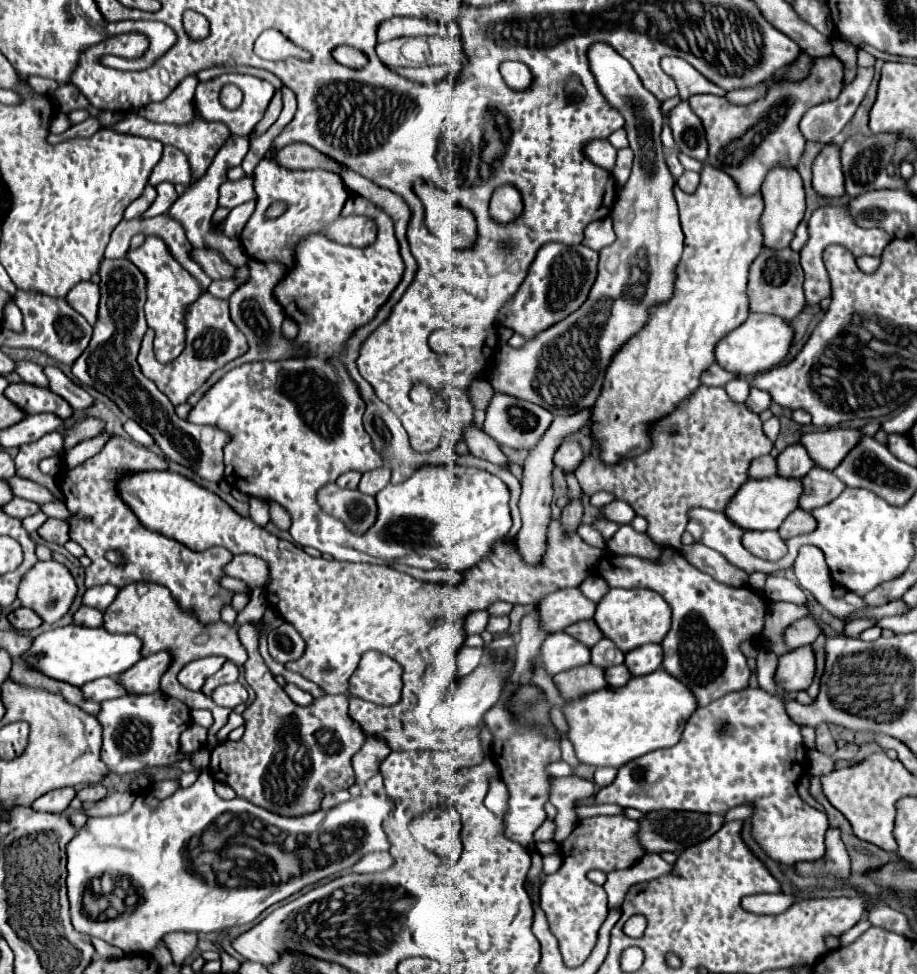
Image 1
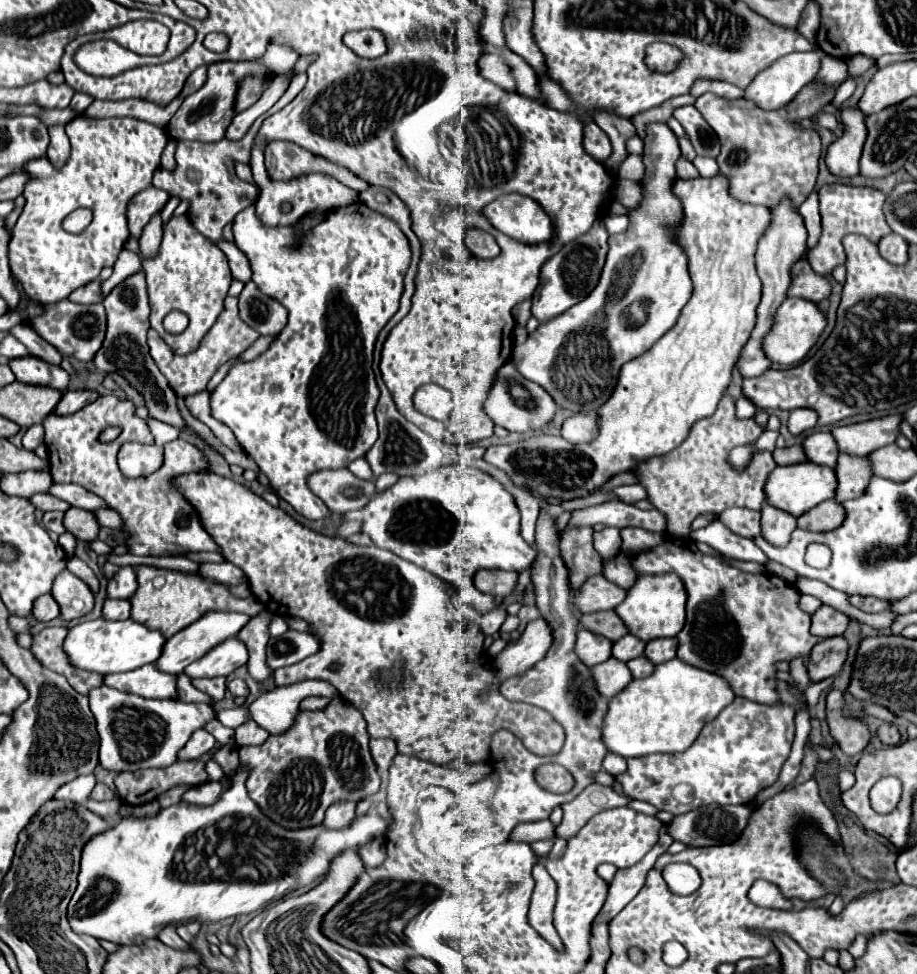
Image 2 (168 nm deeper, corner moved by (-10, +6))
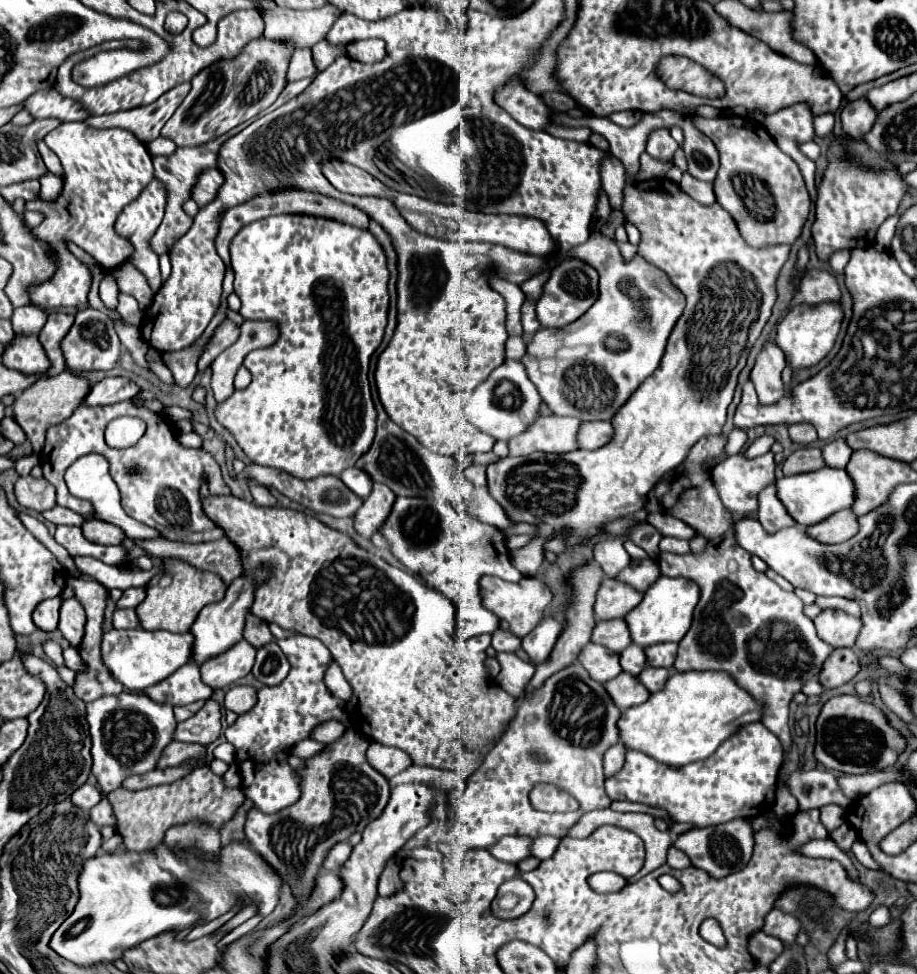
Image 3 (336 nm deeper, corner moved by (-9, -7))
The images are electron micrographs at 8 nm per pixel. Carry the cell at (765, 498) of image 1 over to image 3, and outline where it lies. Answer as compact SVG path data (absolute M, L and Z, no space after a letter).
M823 467L813 473L799 473L799 475L783 477L783 479L775 481L775 487L777 487L779 501L785 503L785 507L787 507L787 513L803 527L815 525L841 509L849 509L855 499L855 489L853 489L853 483L851 483L849 475L845 473L845 469Z

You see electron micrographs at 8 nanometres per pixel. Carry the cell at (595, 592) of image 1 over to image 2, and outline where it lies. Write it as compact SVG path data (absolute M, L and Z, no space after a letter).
M620 552L616 558L608 560L604 564L604 576L610 582L616 582L618 586L624 586L628 590L638 578L638 572L632 568L632 556Z

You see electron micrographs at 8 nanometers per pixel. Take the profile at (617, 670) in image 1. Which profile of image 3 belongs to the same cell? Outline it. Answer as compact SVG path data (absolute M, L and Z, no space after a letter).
M645 667L641 673L639 673L639 681L651 691L659 691L663 685L665 685L665 679L667 679L669 671L667 669L655 669L655 667Z

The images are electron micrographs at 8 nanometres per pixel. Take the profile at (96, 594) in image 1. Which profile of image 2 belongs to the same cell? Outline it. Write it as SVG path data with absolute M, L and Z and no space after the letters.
M130 566L120 568L120 572L108 582L108 598L130 598L138 588L136 574Z

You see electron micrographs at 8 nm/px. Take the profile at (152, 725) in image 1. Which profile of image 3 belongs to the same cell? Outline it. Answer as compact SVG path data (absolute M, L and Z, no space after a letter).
M129 691L87 703L87 723L93 739L93 775L105 795L119 789L127 777L157 769L165 747L175 739L177 727L171 705L161 705L141 693Z

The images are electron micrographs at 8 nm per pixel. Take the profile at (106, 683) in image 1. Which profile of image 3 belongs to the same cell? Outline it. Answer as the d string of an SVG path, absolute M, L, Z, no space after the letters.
M187 663L187 667L179 667L175 675L169 675L163 679L163 683L155 683L155 687L147 687L143 695L149 699L155 699L157 703L171 703L175 705L189 705L199 699L209 699L213 693L211 687L207 687L201 681L199 667L195 663Z

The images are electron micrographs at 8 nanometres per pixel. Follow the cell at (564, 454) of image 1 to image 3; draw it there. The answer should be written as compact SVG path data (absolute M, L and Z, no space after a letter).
M609 421L581 423L579 427L579 449L599 449L613 437L613 427Z

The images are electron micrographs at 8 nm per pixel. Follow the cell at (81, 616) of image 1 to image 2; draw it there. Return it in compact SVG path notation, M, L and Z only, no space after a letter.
M106 600L102 608L106 620L126 620L130 618L130 600Z

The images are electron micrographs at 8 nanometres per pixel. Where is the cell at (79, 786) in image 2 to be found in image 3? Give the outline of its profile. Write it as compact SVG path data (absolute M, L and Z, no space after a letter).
M85 783L83 787L79 787L73 795L71 795L71 803L75 807L81 807L83 811L89 811L93 805L97 805L101 801L101 793L97 787Z

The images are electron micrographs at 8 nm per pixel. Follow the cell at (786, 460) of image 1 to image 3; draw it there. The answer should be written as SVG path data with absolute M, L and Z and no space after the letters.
M837 439L837 441L831 441L827 445L823 445L823 459L825 459L825 465L827 467L833 467L833 469L843 469L851 457L851 449L847 447L845 439Z

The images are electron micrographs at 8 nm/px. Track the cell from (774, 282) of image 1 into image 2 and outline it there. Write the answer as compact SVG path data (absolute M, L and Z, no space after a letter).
M802 258L794 264L792 268L792 280L794 280L794 296L804 298L804 300L812 300L812 302L822 302L824 298L830 296L830 280L826 276L816 274L808 260Z

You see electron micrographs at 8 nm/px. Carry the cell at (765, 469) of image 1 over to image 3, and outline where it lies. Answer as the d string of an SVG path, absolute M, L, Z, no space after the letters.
M803 447L793 451L785 463L783 463L783 473L785 475L797 475L797 473L809 473L809 471L817 471L821 469L823 457L821 457L821 449L817 447Z

